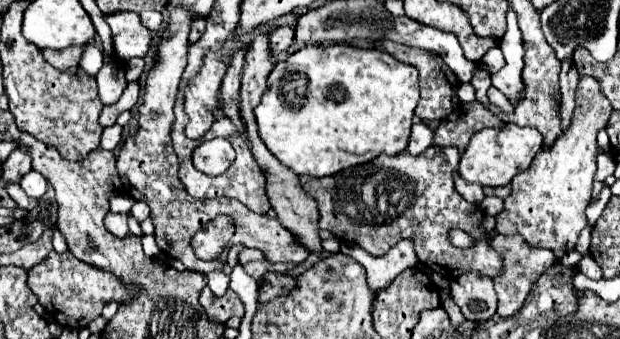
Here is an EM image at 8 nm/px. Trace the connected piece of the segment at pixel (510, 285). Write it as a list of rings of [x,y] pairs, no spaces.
[[[496,234],[490,238],[490,244],[494,250],[498,250],[504,256],[504,272],[494,278],[494,288],[498,294],[498,316],[510,318],[522,308],[532,284],[554,264],[554,254],[550,250],[544,250],[544,248],[526,246],[522,236]]]

